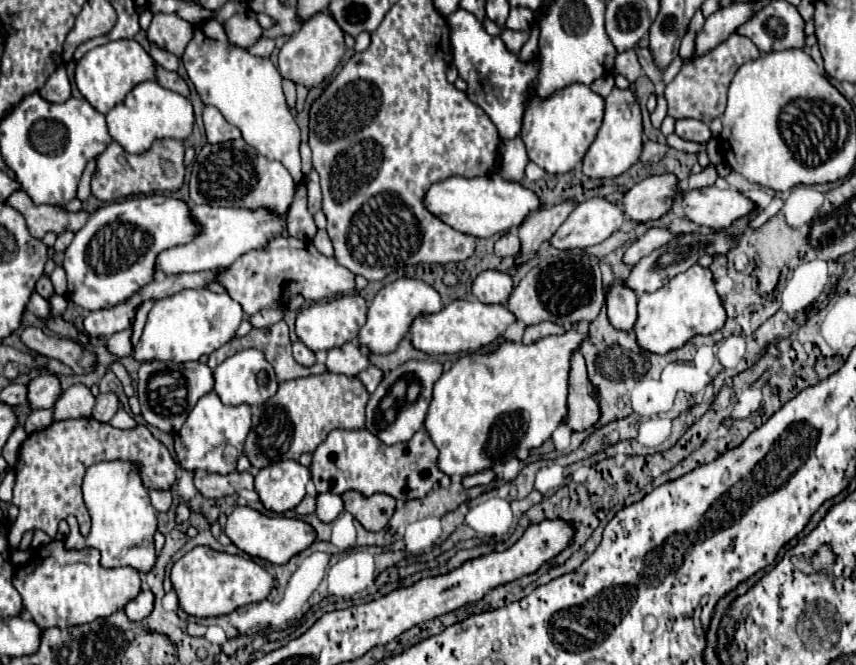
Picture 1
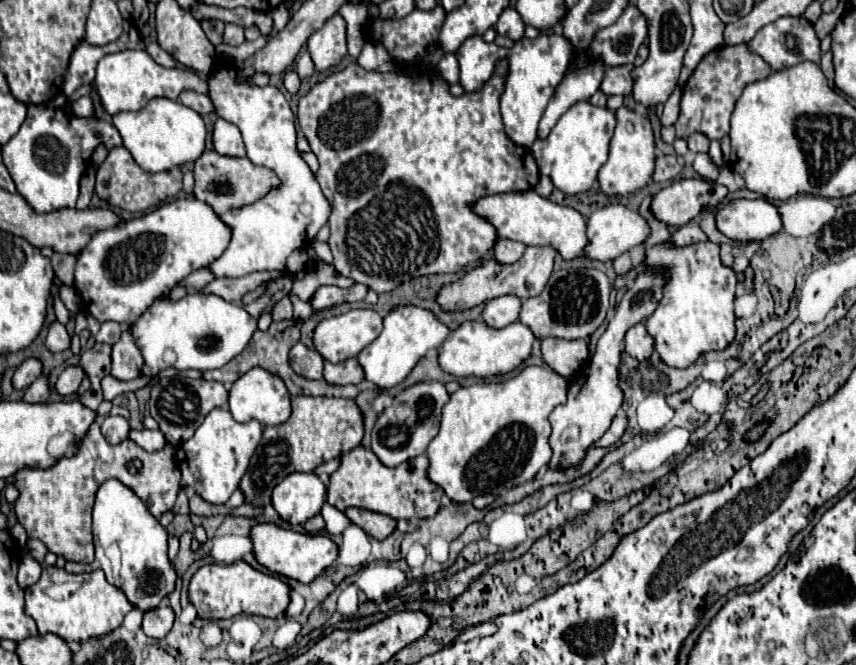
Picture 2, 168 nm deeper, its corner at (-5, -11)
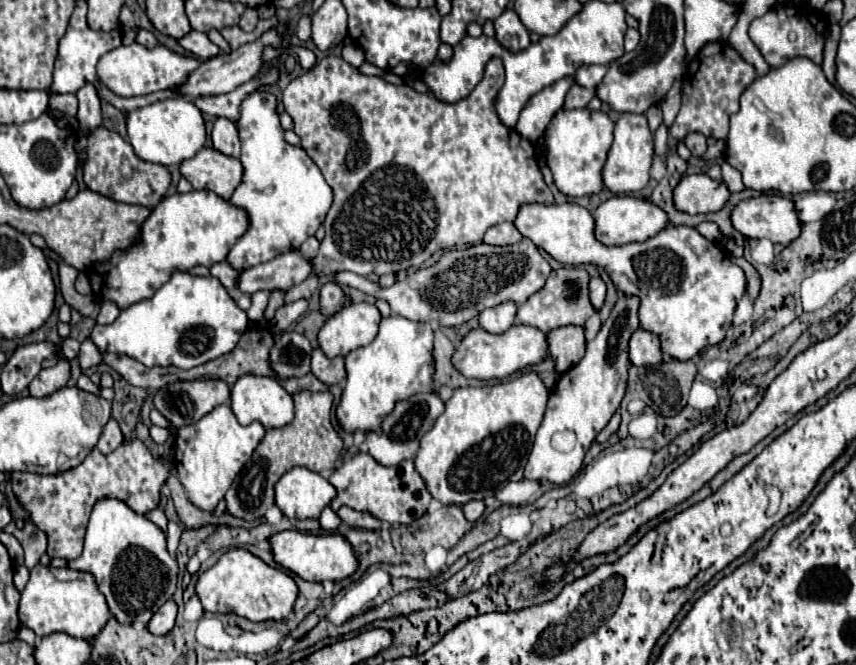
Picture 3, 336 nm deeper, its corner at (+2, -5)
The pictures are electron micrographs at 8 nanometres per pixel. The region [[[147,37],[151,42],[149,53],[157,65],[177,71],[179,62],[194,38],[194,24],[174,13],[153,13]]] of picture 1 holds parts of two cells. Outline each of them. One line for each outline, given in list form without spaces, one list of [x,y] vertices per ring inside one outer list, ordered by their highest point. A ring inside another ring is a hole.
[[[153,13],[147,37],[149,42],[175,54],[180,60],[194,38],[194,24],[174,13]]]
[[[152,43],[150,47],[151,49],[148,54],[151,55],[151,58],[155,60],[157,65],[165,68],[165,70],[177,71],[177,67],[180,64],[180,59],[175,56],[175,54],[172,54],[172,52],[169,52],[164,48],[159,48],[159,46]]]

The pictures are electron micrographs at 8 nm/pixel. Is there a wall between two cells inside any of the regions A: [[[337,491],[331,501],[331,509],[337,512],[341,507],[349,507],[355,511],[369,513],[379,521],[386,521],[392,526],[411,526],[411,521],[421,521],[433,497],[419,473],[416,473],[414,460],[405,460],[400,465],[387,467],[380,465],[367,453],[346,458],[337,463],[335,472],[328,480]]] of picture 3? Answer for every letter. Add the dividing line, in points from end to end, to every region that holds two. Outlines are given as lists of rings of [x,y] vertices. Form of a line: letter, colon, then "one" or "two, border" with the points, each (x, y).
A: one

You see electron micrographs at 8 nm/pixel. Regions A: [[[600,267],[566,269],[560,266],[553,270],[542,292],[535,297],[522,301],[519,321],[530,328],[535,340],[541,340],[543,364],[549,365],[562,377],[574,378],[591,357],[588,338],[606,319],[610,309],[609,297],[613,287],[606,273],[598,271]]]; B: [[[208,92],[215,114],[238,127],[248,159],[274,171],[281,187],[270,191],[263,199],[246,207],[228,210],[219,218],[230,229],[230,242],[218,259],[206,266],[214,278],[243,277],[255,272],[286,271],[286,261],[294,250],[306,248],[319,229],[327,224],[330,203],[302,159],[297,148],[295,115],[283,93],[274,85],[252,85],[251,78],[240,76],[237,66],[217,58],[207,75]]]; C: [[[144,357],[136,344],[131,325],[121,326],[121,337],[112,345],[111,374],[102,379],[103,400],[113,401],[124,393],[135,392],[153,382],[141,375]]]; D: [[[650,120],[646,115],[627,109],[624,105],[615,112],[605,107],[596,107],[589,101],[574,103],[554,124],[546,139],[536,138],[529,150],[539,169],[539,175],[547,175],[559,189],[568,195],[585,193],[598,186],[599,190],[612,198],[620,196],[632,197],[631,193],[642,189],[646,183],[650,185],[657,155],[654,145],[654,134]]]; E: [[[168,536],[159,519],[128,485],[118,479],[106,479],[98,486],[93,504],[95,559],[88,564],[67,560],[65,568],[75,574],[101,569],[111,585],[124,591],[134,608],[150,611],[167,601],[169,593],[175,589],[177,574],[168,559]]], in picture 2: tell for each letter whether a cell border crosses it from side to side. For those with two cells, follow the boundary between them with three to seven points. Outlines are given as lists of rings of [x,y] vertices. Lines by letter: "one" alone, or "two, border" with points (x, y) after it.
A: two, border (541, 340), (546, 336), (554, 336), (566, 339), (582, 338), (587, 341)
B: one
C: two, border (111, 374), (122, 380), (132, 380), (140, 376)
D: two, border (615, 112), (615, 125), (608, 144), (607, 159), (596, 173), (596, 184)
E: one

